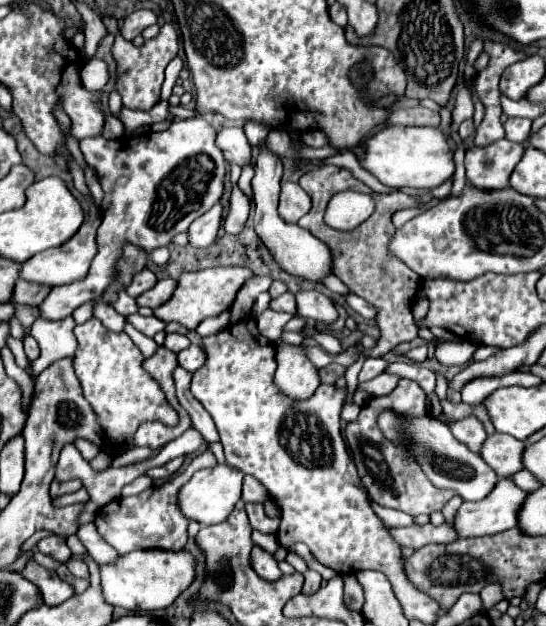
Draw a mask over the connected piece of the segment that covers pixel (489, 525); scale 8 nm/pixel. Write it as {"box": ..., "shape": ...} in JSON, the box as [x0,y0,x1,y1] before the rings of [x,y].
{"box":[451,479,527,539],"shape":[[[501,479],[485,499],[481,499],[481,501],[463,501],[463,505],[459,507],[459,511],[457,511],[457,515],[451,523],[451,527],[457,533],[457,539],[495,535],[495,533],[501,533],[505,529],[517,527],[517,511],[519,511],[525,497],[527,497],[527,493],[523,489],[513,485],[509,479]]]}

